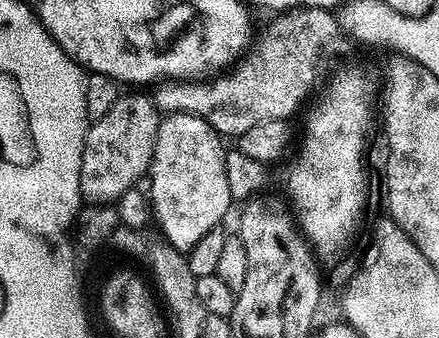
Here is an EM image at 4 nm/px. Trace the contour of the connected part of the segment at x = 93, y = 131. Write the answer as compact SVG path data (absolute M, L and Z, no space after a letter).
M125 93L120 94L115 105L111 105L111 109L108 113L103 113L103 117L92 120L90 122L86 133L85 133L85 144L83 145L83 153L81 154L81 198L86 204L89 205L109 205L112 204L120 195L127 193L127 189L132 187L137 187L138 184L146 178L148 169L151 164L153 164L153 150L155 149L155 137L159 133L159 125L163 118L162 112L157 110L153 100L150 96L143 95L125 95Z

